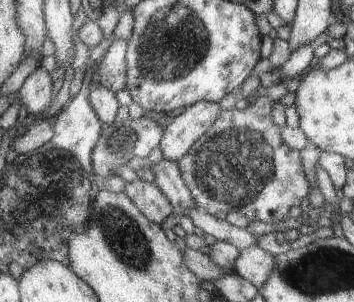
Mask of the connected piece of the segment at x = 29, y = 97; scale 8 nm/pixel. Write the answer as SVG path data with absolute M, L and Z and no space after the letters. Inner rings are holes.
M38 66L23 83L18 97L30 114L38 116L48 110L52 102L52 94L54 94L52 77L48 71Z

